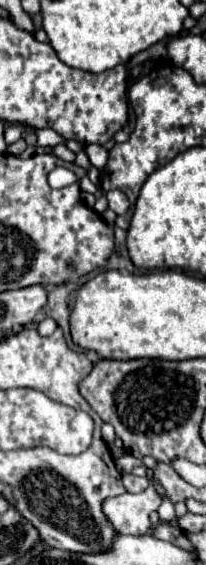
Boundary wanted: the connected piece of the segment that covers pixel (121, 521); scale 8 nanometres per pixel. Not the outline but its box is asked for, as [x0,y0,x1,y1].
[102,483,162,535]

